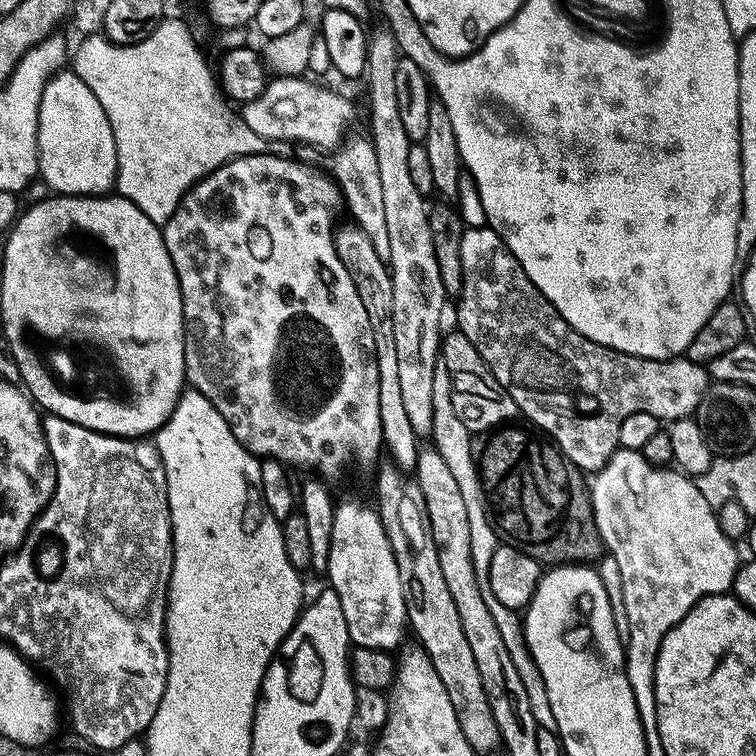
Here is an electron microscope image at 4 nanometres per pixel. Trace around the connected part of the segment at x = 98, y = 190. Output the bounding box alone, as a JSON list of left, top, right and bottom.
[38,71,120,198]

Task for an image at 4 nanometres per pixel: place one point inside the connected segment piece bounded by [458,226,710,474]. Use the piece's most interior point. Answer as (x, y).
(579, 392)

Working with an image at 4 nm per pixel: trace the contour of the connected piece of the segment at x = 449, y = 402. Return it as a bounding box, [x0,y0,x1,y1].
[434,365,500,584]

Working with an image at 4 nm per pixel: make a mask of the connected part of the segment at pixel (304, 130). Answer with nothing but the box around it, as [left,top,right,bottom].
[243,76,356,153]

